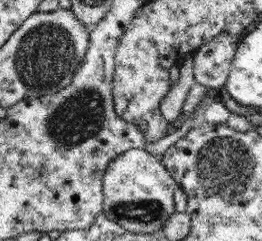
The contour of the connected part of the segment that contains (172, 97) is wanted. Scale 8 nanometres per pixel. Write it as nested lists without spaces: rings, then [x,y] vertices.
[[[188,56],[179,63],[180,79],[172,82],[170,91],[164,95],[164,99],[160,103],[160,112],[170,123],[179,118],[188,91],[196,83],[192,59],[193,56]]]

